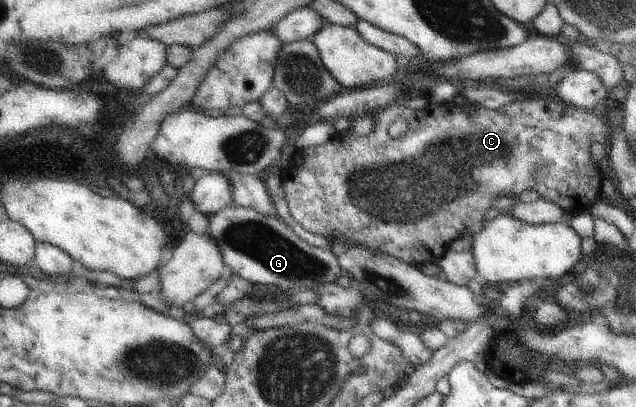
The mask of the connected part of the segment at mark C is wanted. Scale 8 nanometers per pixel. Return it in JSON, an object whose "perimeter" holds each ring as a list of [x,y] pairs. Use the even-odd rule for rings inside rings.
{"perimeter":[[[533,97],[530,101],[514,101],[500,109],[486,109],[482,105],[465,103],[463,105],[455,102],[442,103],[442,105],[428,104],[425,112],[412,110],[402,103],[392,104],[374,113],[374,130],[366,136],[349,136],[348,133],[336,135],[329,143],[319,147],[304,148],[294,153],[290,164],[282,171],[285,199],[289,208],[290,216],[294,218],[297,225],[313,234],[321,235],[330,240],[331,238],[343,238],[346,242],[353,242],[358,246],[365,246],[376,254],[387,254],[406,264],[416,266],[422,261],[436,263],[448,250],[451,243],[460,233],[465,233],[467,227],[476,223],[490,209],[494,199],[502,197],[517,197],[526,190],[535,190],[542,200],[557,204],[564,212],[576,216],[585,213],[601,200],[603,185],[603,173],[601,167],[591,159],[591,147],[593,143],[610,145],[610,127],[603,115],[586,112],[580,108],[568,107],[556,101],[546,101],[539,97]],[[404,117],[408,121],[408,129],[404,137],[394,139],[388,133],[389,127],[398,119]]]}

